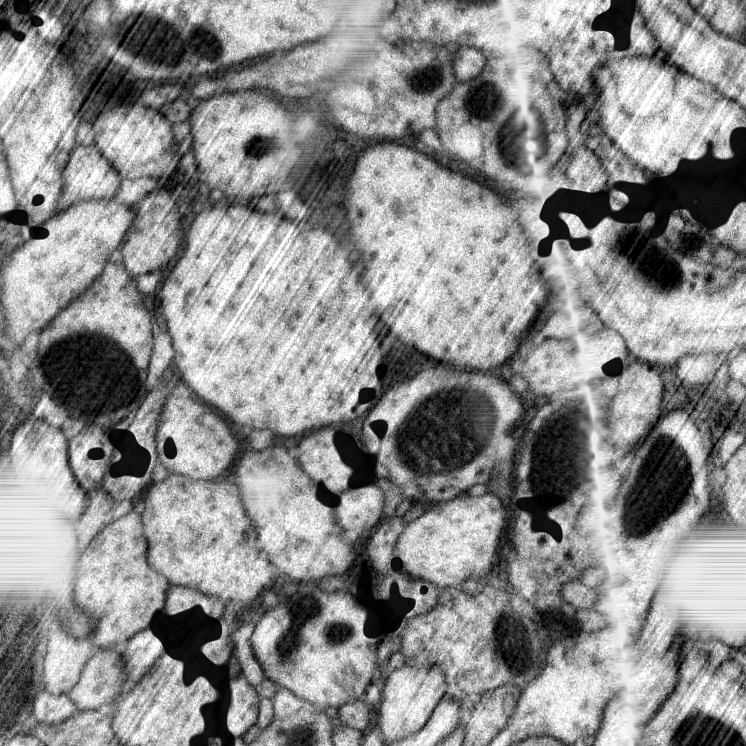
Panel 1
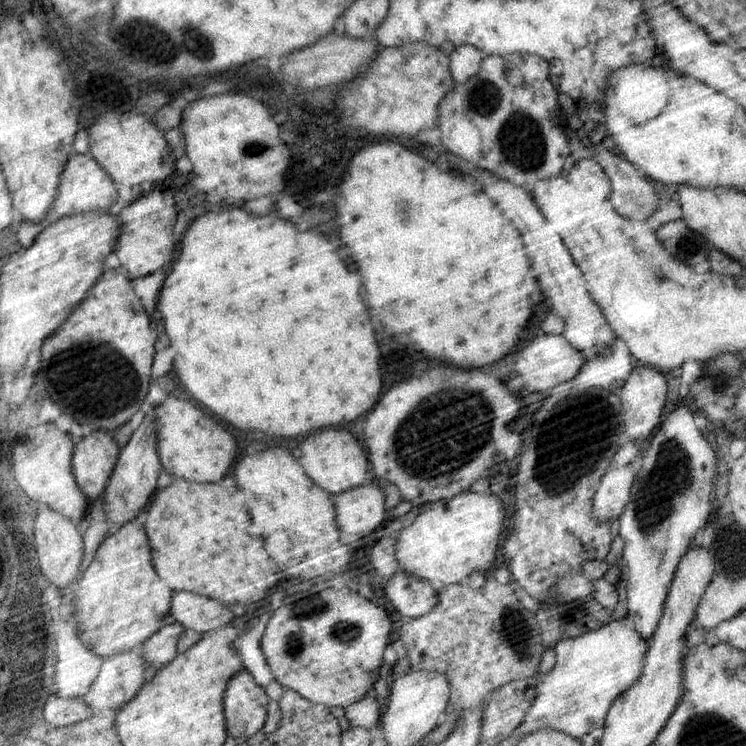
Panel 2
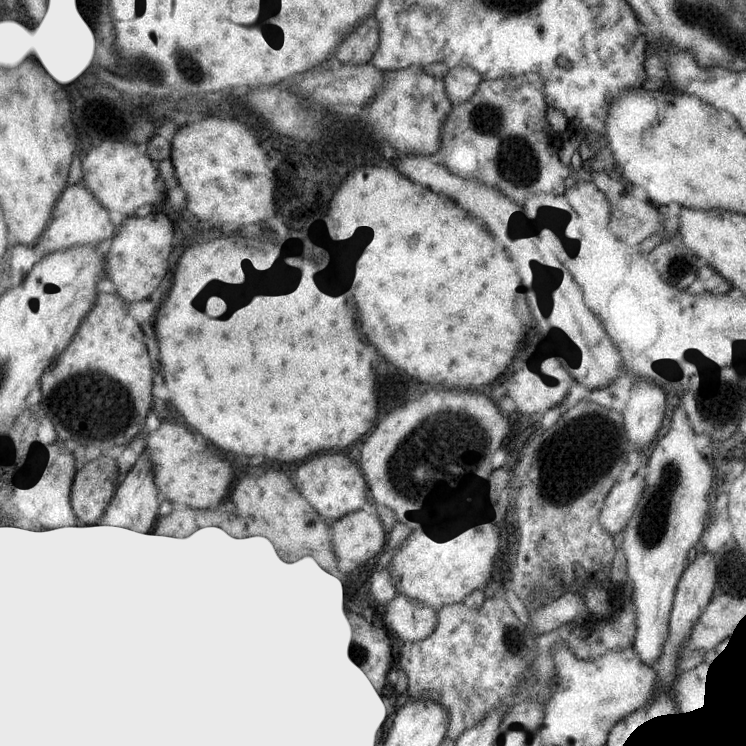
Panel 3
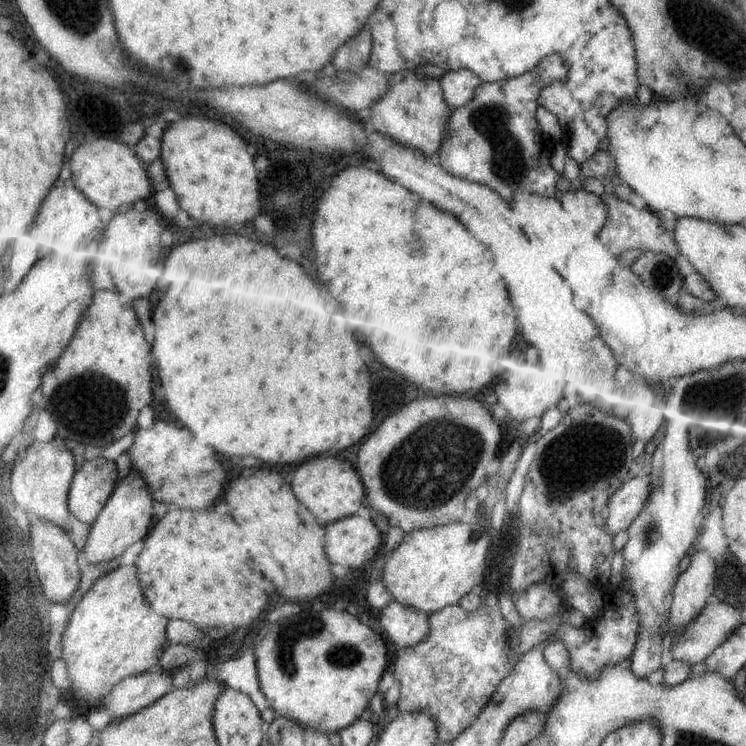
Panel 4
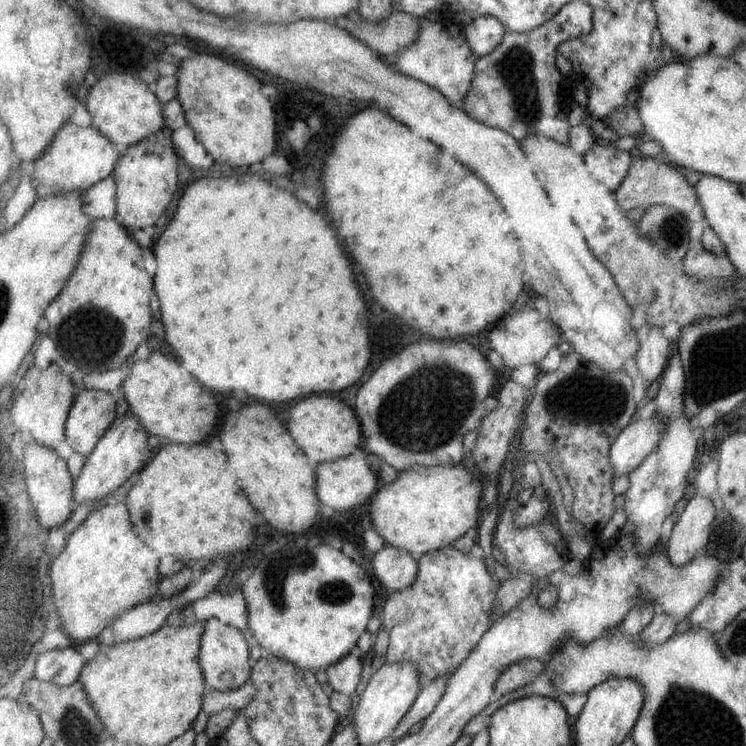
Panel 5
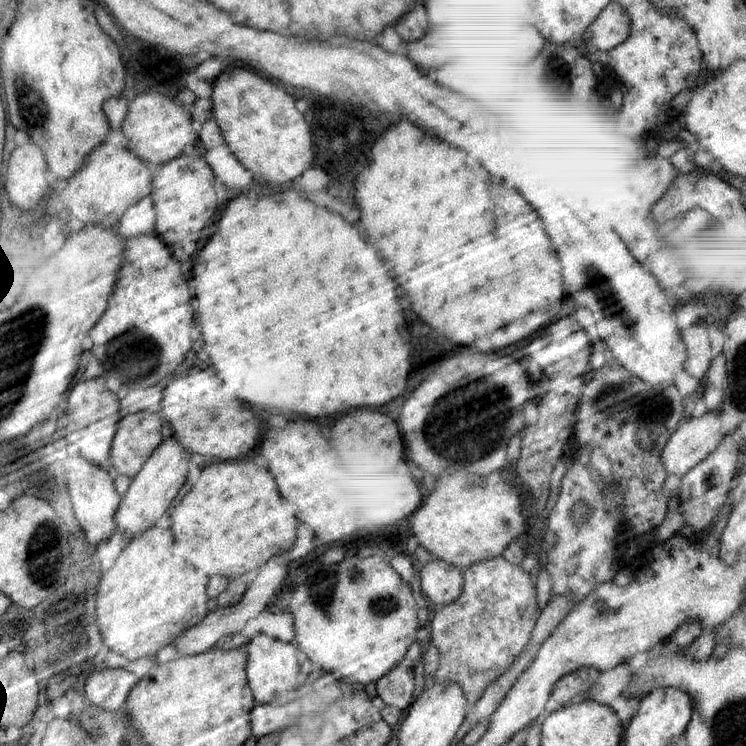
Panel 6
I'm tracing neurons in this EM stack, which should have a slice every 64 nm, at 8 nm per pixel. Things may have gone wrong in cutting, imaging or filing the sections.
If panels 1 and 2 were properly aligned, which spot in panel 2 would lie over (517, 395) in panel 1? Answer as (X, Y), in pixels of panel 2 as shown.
(519, 392)

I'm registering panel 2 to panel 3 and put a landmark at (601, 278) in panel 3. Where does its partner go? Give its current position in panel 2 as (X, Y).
(606, 259)

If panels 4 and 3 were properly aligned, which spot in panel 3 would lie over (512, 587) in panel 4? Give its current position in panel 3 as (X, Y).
(516, 581)

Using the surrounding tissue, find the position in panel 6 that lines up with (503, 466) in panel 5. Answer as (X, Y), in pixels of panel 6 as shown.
(549, 476)

